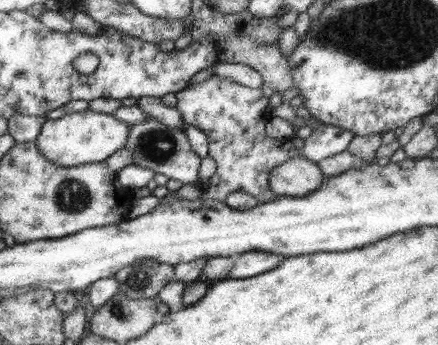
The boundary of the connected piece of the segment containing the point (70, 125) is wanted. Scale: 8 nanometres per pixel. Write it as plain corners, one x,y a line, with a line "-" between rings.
90,109
70,113
57,120
46,120
35,139
46,159
61,167
76,167
90,163
101,163
116,154
128,141
130,125
118,121
112,114
96,113

